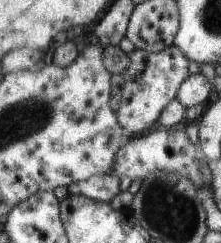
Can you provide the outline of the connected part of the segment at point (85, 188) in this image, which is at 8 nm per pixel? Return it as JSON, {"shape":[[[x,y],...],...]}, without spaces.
{"shape":[[[112,174],[93,175],[82,181],[67,185],[70,194],[80,194],[94,201],[110,203],[120,193],[119,179]]]}

